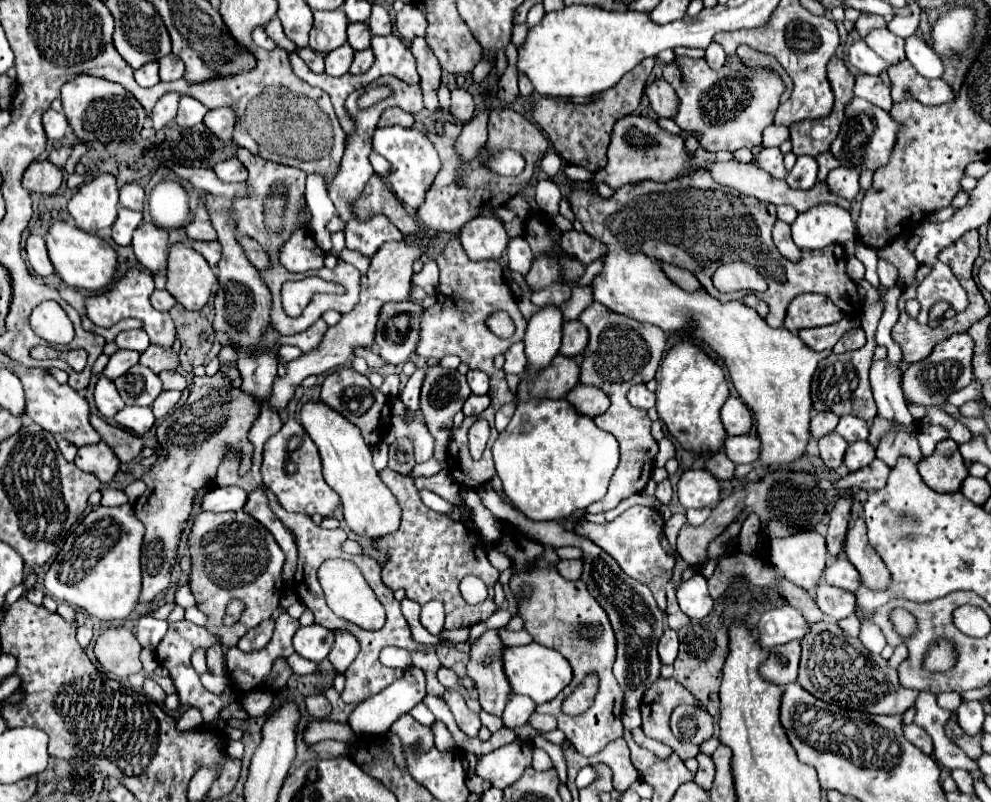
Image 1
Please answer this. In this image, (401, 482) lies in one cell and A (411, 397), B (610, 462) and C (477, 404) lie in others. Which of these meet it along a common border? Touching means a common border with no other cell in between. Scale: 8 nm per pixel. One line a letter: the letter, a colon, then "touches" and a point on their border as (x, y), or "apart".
A: apart
B: apart
C: apart

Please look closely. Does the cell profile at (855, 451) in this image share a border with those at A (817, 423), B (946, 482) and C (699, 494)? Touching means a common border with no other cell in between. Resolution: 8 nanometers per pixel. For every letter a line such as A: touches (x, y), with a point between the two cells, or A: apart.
A: apart
B: apart
C: apart

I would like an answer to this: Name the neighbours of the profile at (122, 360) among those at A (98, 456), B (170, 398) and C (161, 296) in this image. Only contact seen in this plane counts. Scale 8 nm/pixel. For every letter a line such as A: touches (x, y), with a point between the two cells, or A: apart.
A: apart
B: apart
C: apart

